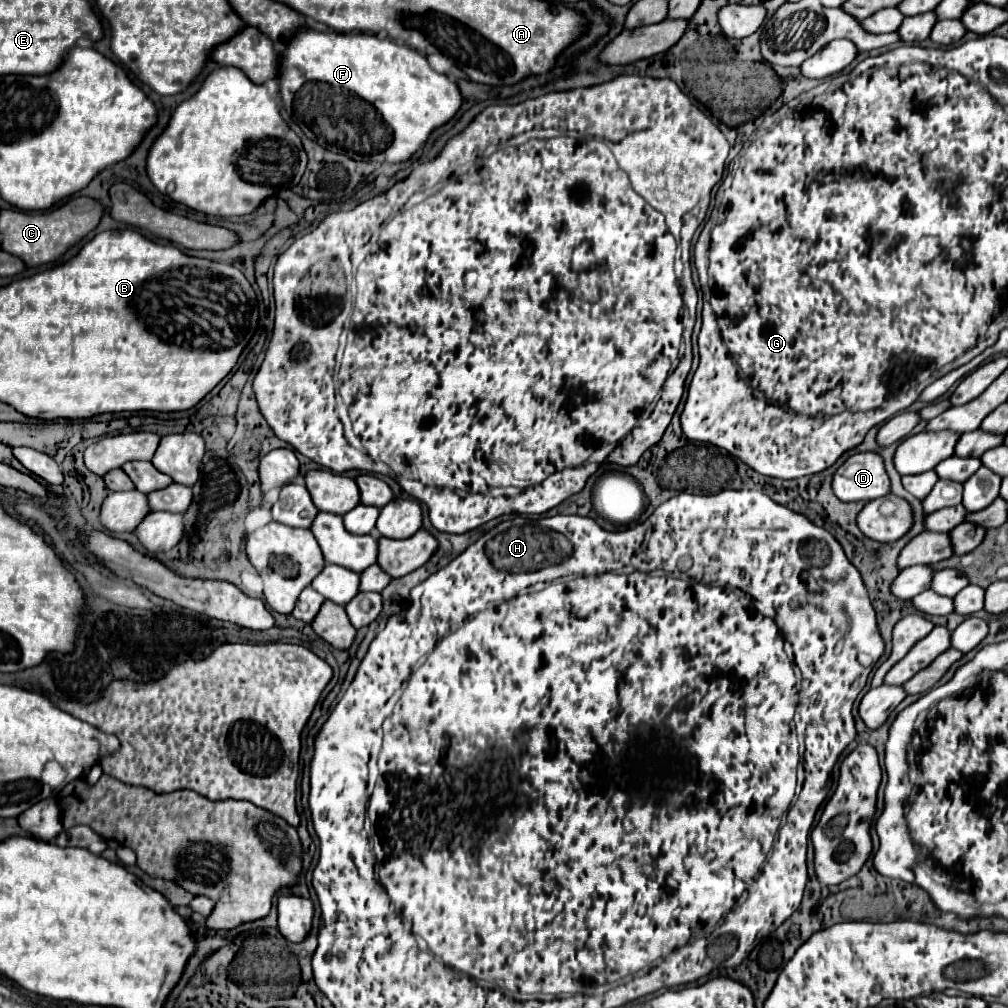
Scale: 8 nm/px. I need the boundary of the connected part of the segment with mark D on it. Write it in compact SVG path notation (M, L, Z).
M853 453L833 475L833 493L841 501L871 501L889 493L889 477L879 453Z

